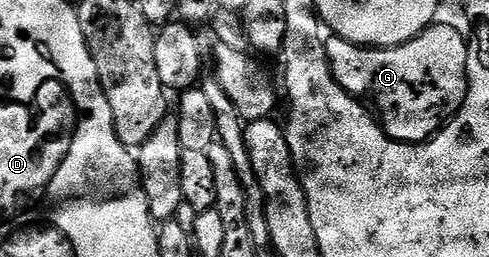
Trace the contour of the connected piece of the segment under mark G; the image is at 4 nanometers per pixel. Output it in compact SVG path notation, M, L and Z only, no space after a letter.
M436 28L422 40L399 48L369 49L348 43L336 35L325 39L330 59L334 64L335 76L342 88L361 92L364 96L377 99L379 104L459 104L465 100L468 54L457 33L448 28Z

